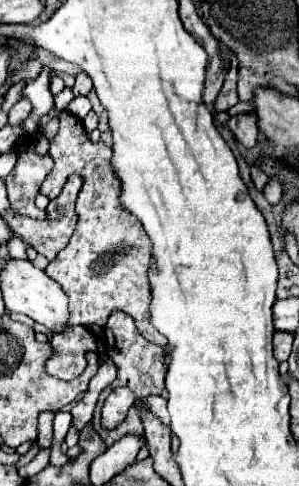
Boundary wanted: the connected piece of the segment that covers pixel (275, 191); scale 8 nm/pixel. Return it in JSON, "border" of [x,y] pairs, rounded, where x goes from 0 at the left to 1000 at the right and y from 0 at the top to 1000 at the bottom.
{"border":[[[916,362],[913,368],[900,370],[876,395],[906,422],[926,420],[943,405],[940,379],[923,364]]]}

